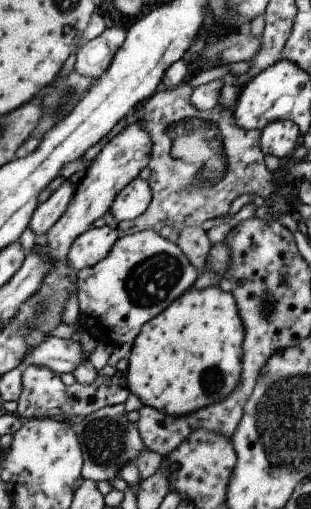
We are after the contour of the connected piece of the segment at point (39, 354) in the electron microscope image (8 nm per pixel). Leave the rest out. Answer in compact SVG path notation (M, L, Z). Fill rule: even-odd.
M50 336L31 349L23 358L21 368L30 364L47 367L54 373L73 373L78 364L85 360L82 346L72 338Z

